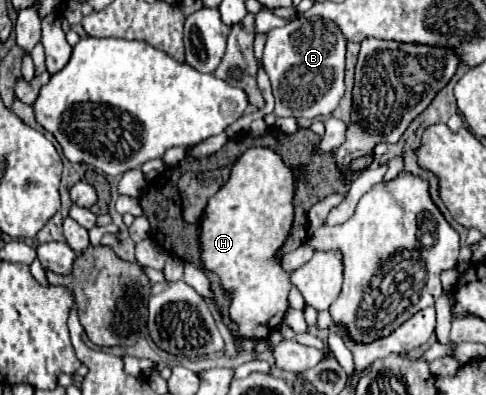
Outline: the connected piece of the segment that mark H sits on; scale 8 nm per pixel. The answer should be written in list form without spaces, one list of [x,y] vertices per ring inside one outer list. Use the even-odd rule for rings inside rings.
[[[262,146],[250,148],[234,162],[234,166],[230,168],[230,180],[208,200],[208,206],[200,220],[202,264],[204,268],[216,272],[222,280],[224,290],[232,294],[230,320],[238,322],[238,332],[254,340],[270,336],[284,320],[284,314],[288,310],[288,292],[292,282],[290,274],[280,268],[276,252],[288,238],[294,220],[292,182],[292,170],[282,162],[282,158],[274,150]]]

